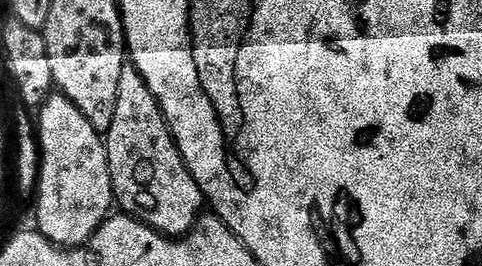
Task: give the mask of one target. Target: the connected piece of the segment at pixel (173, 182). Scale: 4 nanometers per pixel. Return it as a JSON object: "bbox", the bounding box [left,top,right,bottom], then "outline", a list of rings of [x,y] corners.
{"bbox":[106,62,206,238],"outline":[[[130,62],[125,63],[122,78],[118,81],[114,122],[110,122],[106,143],[112,195],[119,211],[134,217],[135,220],[141,220],[143,224],[156,232],[161,232],[163,236],[173,238],[185,236],[205,211],[206,201],[198,182],[194,182],[194,174],[190,174],[186,162],[180,156],[176,140],[164,117],[164,111],[158,106],[150,86],[146,86],[146,78],[142,78],[142,74],[138,74],[138,70]]]}

